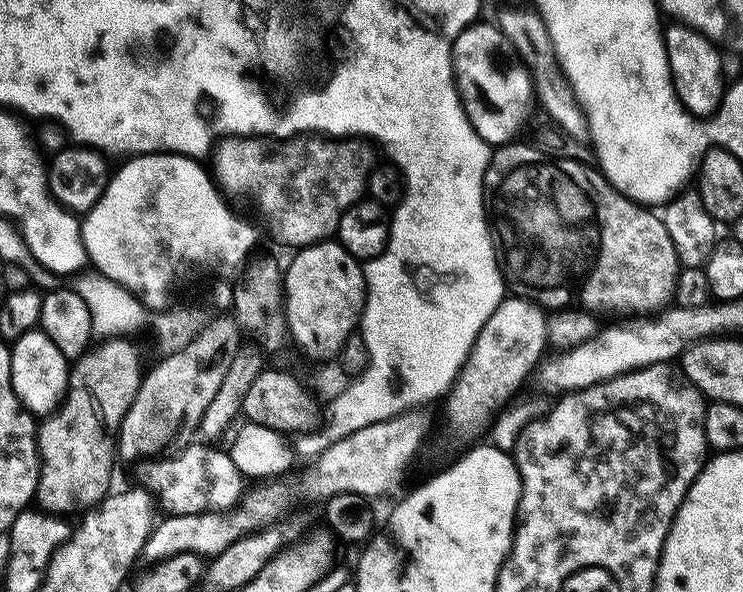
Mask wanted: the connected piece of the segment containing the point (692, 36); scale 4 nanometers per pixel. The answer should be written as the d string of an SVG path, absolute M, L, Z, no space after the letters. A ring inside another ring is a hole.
M672 22L669 25L662 33L676 99L680 101L685 113L693 117L694 115L711 117L721 107L726 91L726 79L724 80L723 74L720 73L721 49L686 24Z

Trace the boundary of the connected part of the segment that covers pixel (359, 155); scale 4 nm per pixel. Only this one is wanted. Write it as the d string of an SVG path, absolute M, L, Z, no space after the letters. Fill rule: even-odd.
M301 134L293 138L289 138L283 142L277 143L277 148L267 148L265 141L260 138L228 138L223 141L215 149L216 156L216 172L214 168L214 176L218 181L219 187L225 193L238 192L244 194L249 192L252 196L260 199L260 206L266 212L276 212L276 216L280 219L280 240L284 244L292 244L293 249L305 248L307 244L317 244L319 240L326 240L335 237L336 227L342 218L342 214L350 206L354 206L365 195L366 185L368 183L368 174L370 171L370 163L368 164L368 152L363 148L363 143L353 142L348 138L329 138L323 134Z

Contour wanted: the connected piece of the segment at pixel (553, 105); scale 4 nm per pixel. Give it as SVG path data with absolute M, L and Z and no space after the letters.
M500 8L494 17L498 31L509 40L512 49L520 55L520 60L532 79L532 91L535 103L557 124L559 131L570 139L577 140L580 144L587 145L590 137L588 134L588 119L558 62L558 54L554 50L554 42L550 42L550 30L546 30L546 22L539 12L528 8Z

